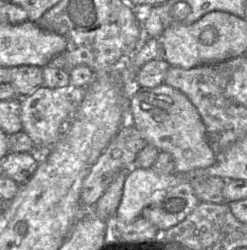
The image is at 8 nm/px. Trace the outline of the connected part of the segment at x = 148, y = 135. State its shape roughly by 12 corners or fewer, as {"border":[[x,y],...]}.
{"border":[[164,83],[129,105],[147,144],[172,156],[175,173],[215,164],[201,116]]}

